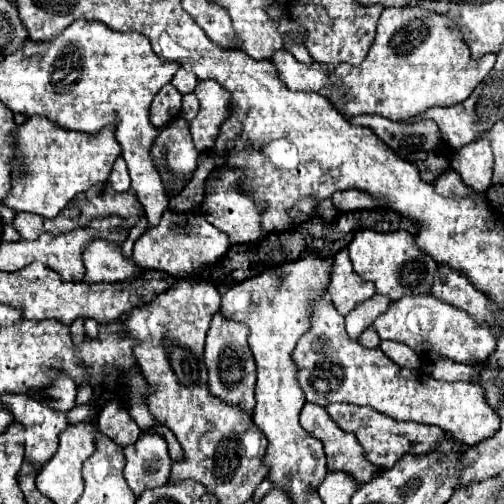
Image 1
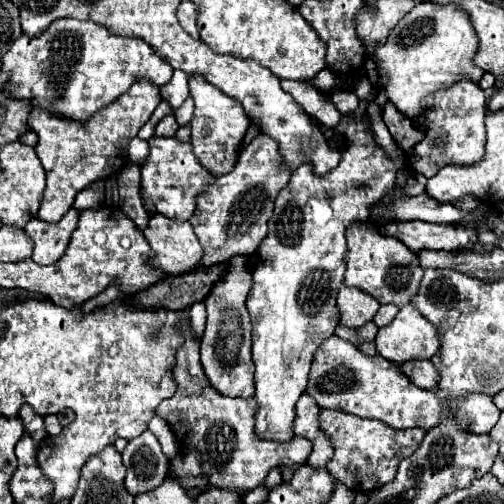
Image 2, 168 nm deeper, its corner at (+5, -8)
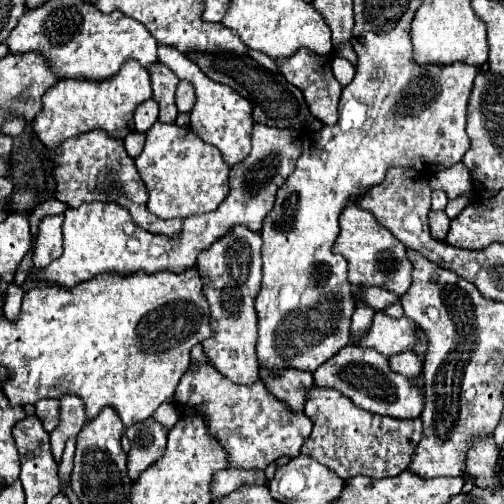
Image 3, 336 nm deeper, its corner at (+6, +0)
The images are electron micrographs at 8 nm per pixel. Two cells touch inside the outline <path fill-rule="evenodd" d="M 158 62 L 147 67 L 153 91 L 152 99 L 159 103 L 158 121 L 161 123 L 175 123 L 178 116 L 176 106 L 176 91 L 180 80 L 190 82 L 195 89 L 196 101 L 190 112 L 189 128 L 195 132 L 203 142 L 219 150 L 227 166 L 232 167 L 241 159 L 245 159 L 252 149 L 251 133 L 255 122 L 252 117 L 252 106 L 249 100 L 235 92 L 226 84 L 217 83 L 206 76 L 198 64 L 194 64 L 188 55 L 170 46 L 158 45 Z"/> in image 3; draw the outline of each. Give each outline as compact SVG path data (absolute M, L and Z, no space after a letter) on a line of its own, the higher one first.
M158 45L158 62L169 67L180 80L190 82L195 89L196 101L190 112L189 128L195 132L203 142L219 150L227 166L232 167L241 159L245 159L252 149L251 133L255 122L252 117L252 106L249 100L235 92L226 84L217 83L206 76L198 64L194 64L188 55L170 46Z
M162 62L150 64L147 70L153 91L152 99L159 103L158 121L166 124L175 123L178 116L175 95L179 77Z

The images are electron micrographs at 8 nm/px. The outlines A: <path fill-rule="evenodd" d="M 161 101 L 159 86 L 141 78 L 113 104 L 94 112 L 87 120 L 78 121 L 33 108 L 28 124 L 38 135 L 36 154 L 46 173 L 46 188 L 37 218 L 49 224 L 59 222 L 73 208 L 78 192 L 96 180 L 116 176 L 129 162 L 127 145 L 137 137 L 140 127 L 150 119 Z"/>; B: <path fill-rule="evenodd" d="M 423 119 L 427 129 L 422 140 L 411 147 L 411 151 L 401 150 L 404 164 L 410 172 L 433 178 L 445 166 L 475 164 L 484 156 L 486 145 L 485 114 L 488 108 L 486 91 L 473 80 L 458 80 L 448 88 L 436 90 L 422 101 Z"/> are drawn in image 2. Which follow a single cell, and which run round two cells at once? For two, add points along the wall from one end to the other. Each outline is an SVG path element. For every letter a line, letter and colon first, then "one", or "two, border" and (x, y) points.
A: one
B: one

